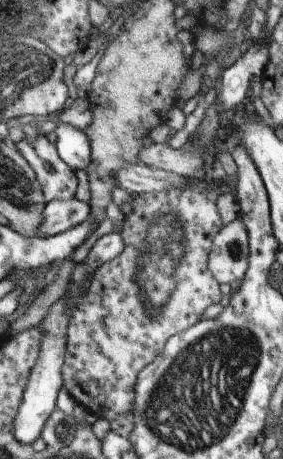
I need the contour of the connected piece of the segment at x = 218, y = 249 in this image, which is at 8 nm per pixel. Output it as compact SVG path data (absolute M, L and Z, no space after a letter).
M237 218L215 235L207 268L220 284L231 284L246 275L249 255L247 227Z

